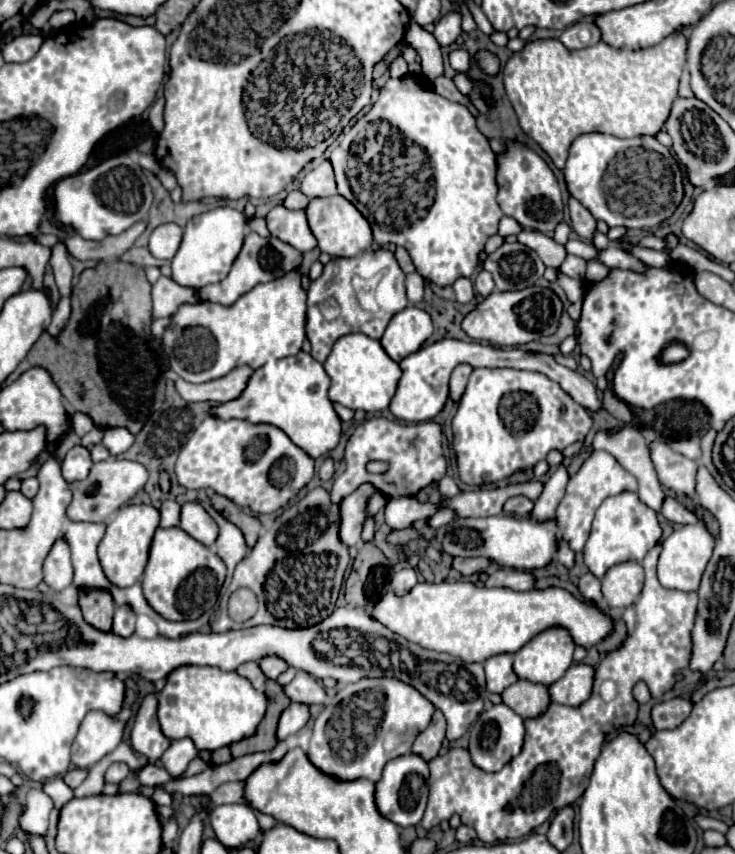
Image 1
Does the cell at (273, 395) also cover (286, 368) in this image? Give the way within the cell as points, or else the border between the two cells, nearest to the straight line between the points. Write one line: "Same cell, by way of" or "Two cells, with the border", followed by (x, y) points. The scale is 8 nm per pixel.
Same cell, by way of (274, 380)

